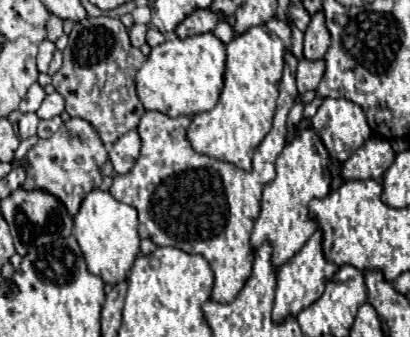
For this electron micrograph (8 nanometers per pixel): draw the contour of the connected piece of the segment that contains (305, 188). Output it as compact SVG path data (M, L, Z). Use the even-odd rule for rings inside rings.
M312 127L294 133L294 141L288 143L282 155L276 161L276 179L266 185L262 195L262 211L258 221L254 223L254 231L250 237L252 251L256 251L262 243L270 243L272 247L272 265L280 269L286 261L290 261L310 239L310 235L318 229L316 223L308 217L308 203L312 199L322 199L330 193L330 155L324 143L318 139Z

